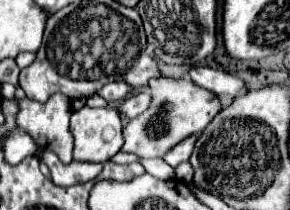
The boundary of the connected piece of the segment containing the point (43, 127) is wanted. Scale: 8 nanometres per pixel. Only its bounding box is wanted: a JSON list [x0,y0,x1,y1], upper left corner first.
[18,94,74,164]

